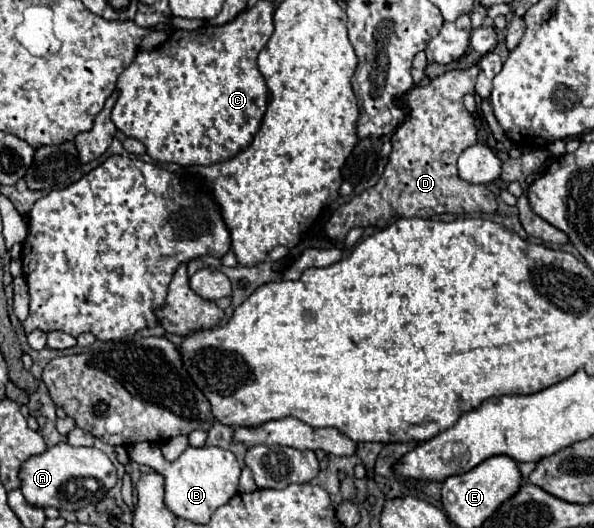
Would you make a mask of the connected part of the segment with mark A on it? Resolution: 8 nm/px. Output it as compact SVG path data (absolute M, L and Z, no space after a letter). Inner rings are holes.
M59 443L55 447L49 447L45 453L29 457L25 463L21 463L19 479L19 489L29 505L39 509L55 507L59 511L77 511L103 499L115 485L117 473L111 459L103 451L95 447L73 447L69 443Z

